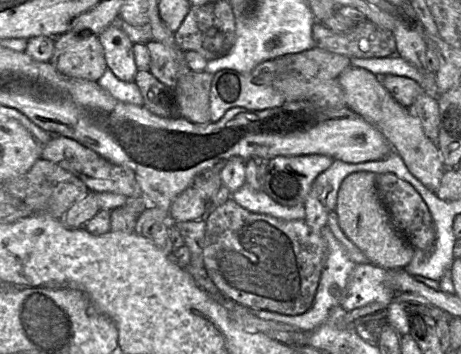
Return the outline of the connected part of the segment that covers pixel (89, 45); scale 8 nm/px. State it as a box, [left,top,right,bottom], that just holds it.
[50,32,107,82]

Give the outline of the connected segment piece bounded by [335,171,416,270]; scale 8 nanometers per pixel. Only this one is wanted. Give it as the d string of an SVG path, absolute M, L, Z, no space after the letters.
M359 171L348 175L338 191L335 211L342 231L364 253L371 264L387 270L396 270L405 268L413 259L415 249L396 227L378 196L376 174Z

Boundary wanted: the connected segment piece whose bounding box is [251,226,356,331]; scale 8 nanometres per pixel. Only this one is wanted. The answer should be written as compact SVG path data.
M324 226L320 234L327 243L327 258L312 306L306 312L299 315L284 315L267 310L251 309L252 313L260 315L259 319L295 326L305 331L315 330L327 322L330 311L339 305L338 299L340 299L340 296L342 296L347 289L347 279L356 263L349 258L343 245L334 237L329 227Z

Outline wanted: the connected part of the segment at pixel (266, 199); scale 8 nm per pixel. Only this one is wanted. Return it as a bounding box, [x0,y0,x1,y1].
[231,184,305,220]

